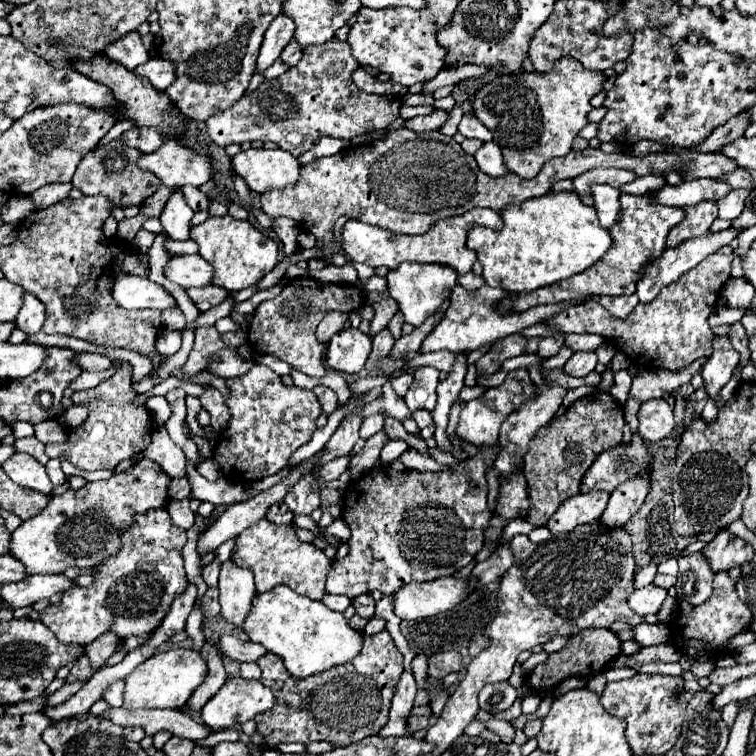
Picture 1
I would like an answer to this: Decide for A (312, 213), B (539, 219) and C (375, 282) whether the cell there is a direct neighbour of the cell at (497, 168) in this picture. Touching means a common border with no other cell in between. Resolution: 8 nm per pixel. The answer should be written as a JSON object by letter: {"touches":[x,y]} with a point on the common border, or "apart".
{"A":{"touches":[485,172]},"B":"apart","C":"apart"}

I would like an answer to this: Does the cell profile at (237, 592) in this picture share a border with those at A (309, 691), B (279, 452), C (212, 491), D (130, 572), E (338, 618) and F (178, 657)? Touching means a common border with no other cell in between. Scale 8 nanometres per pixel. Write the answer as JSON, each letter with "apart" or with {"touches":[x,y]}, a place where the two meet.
{"A":"apart","B":"apart","C":"apart","D":"apart","E":{"touches":[248,613]},"F":"apart"}

